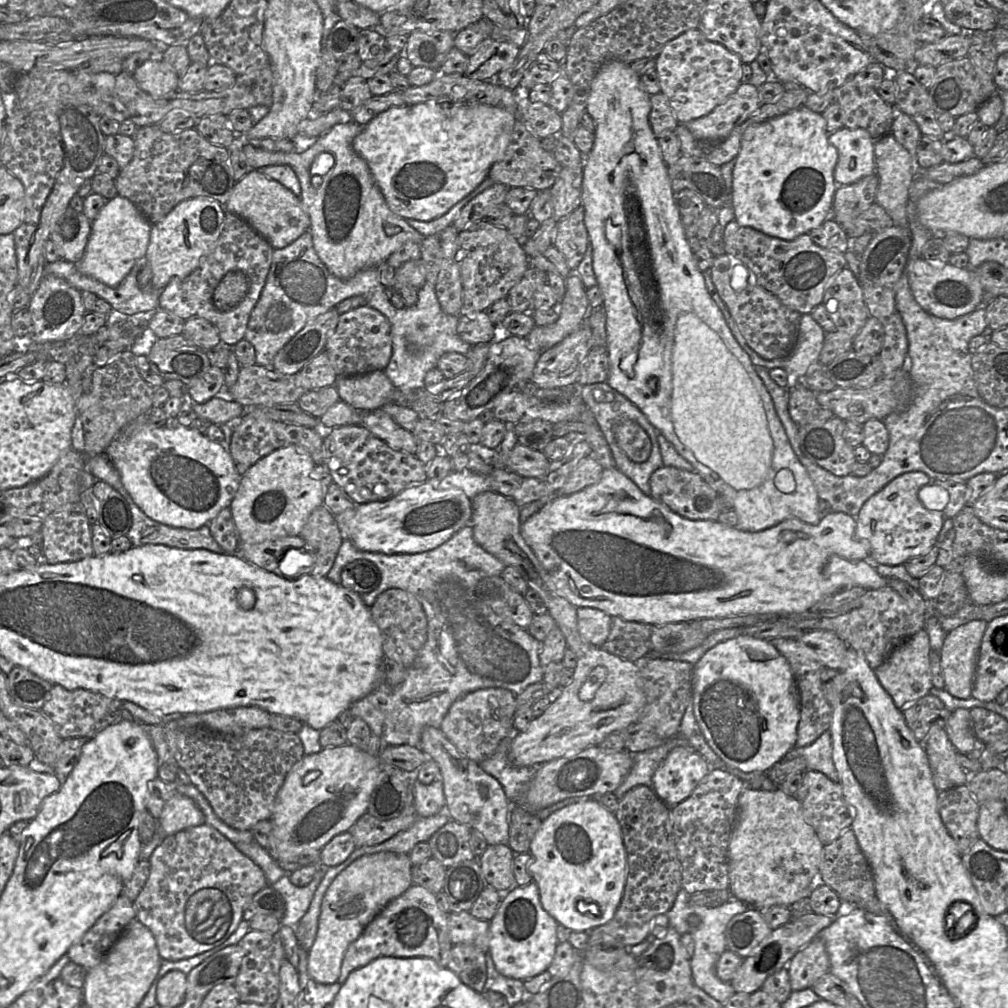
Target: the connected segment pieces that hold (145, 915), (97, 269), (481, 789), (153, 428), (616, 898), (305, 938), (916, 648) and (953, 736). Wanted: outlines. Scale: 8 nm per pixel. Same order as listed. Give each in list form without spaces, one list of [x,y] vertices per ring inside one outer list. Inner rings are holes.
[[[207,824],[191,827],[167,836],[163,842],[155,848],[148,861],[150,863],[150,875],[138,897],[134,901],[134,906],[136,909],[136,919],[145,925],[153,934],[162,960],[177,961],[190,958],[211,950],[225,942],[243,920],[244,910],[251,902],[254,895],[268,885],[266,876],[261,868],[250,858],[242,854],[225,836]]]
[[[116,195],[106,201],[97,217],[92,220],[91,233],[84,255],[78,262],[72,263],[82,274],[110,287],[116,287],[135,263],[145,257],[152,225],[133,202]]]
[[[427,726],[423,729],[420,749],[439,767],[446,799],[446,813],[451,820],[480,832],[488,845],[507,845],[512,804],[499,781],[487,774],[478,763],[465,757],[439,728]]]
[[[134,419],[126,424],[113,438],[104,454],[118,470],[125,489],[141,510],[151,519],[176,528],[197,529],[203,525],[208,525],[221,509],[229,507],[242,477],[237,472],[230,453],[221,444],[212,441],[207,435],[199,433],[196,429],[186,427],[183,424],[177,428],[168,428],[164,425],[142,425]]]
[[[593,799],[567,805],[542,821],[530,844],[529,873],[539,889],[543,909],[558,924],[574,932],[589,932],[609,922],[621,902],[627,879],[627,853],[621,826],[615,813]],[[578,901],[594,902],[600,909],[599,916],[582,914],[577,910]]]
[[[363,847],[356,848],[343,863],[324,869],[323,879],[314,893],[307,912],[295,927],[298,943],[307,952],[311,949],[317,935],[321,904],[325,892],[339,873],[365,855],[367,855],[367,851],[363,850]]]
[[[925,629],[901,642],[874,671],[880,684],[900,710],[928,694],[933,685],[930,669],[930,642]]]
[[[958,708],[952,711],[944,723],[944,728],[959,753],[968,753],[974,749],[976,737],[968,709]]]

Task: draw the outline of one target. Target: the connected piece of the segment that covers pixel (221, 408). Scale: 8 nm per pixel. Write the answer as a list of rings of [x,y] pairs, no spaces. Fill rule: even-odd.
[[[224,384],[212,399],[205,403],[193,402],[191,405],[199,418],[205,418],[214,424],[226,423],[243,414],[243,406],[232,400]]]

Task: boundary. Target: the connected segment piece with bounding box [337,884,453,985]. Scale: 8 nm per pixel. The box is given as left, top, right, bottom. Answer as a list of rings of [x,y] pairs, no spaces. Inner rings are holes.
[[[411,885],[392,900],[368,924],[360,937],[350,944],[337,982],[342,985],[352,971],[378,957],[427,957],[439,966],[447,967],[453,947],[449,936],[448,916],[439,906],[435,894],[419,885]]]

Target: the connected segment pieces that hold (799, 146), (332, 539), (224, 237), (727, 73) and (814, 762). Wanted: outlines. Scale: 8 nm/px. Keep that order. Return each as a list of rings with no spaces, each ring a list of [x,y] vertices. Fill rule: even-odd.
[[[804,105],[784,115],[749,126],[742,136],[739,153],[734,159],[733,180],[730,189],[730,206],[734,210],[734,220],[740,226],[750,227],[768,236],[787,241],[792,241],[802,234],[809,234],[810,231],[821,226],[823,222],[831,216],[833,198],[837,188],[837,184],[834,179],[834,169],[838,160],[838,151],[835,146],[830,144],[828,136],[829,133],[826,128],[826,120],[823,115],[821,113],[811,111]]]
[[[324,504],[320,505],[312,511],[299,536],[308,545],[306,553],[315,556],[310,574],[327,577],[345,540],[334,514]]]
[[[226,212],[219,238],[209,253],[201,258],[198,267],[186,277],[174,277],[162,290],[159,307],[187,320],[204,318],[219,332],[220,339],[229,346],[244,338],[248,320],[258,302],[272,261],[274,248],[240,216]]]
[[[689,29],[668,41],[656,57],[655,69],[661,92],[667,97],[669,105],[679,124],[709,114],[723,103],[741,84],[740,57],[723,45],[709,41],[697,29]]]
[[[829,730],[824,731],[809,745],[794,746],[785,757],[802,757],[806,762],[806,770],[818,771],[835,782],[840,781],[832,757],[832,737]]]

